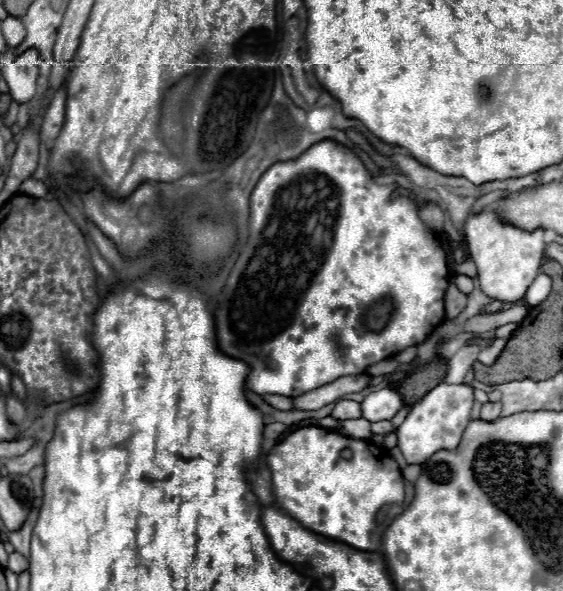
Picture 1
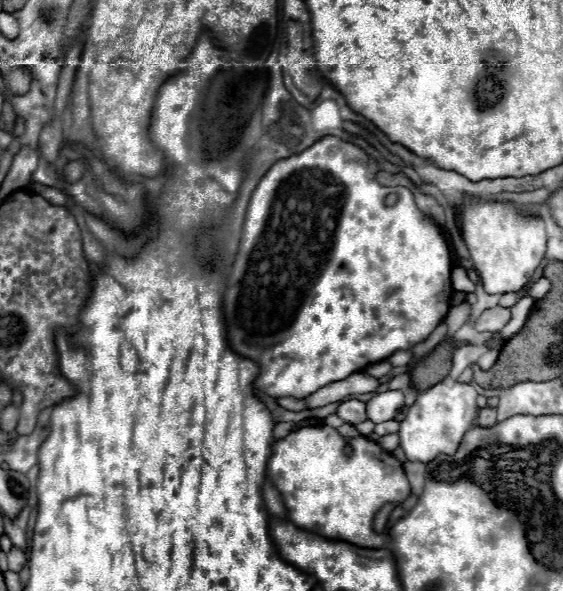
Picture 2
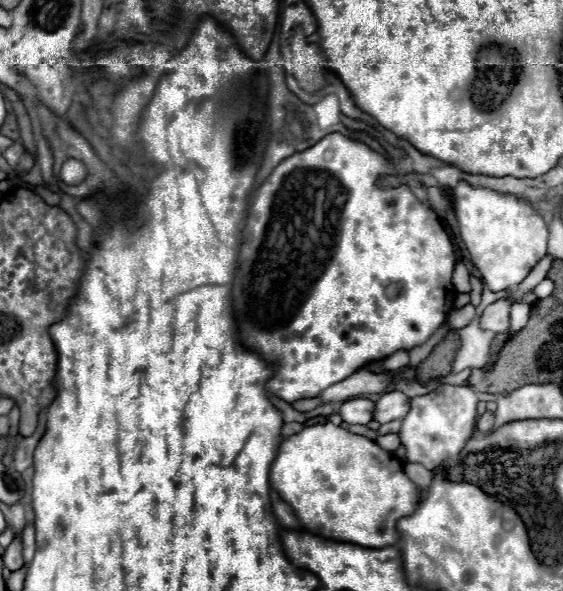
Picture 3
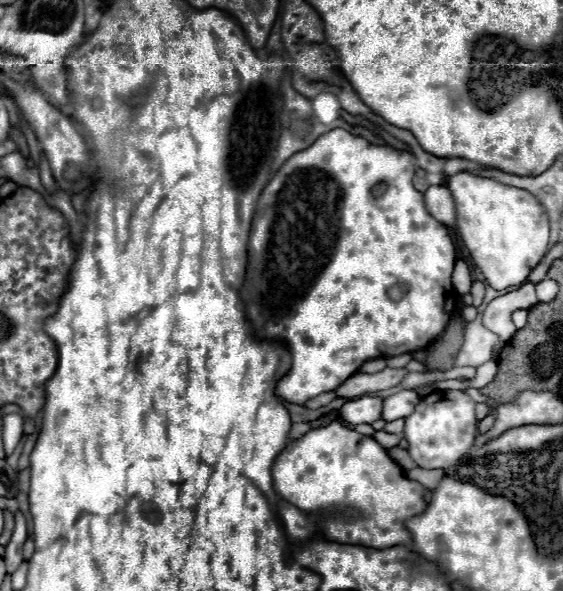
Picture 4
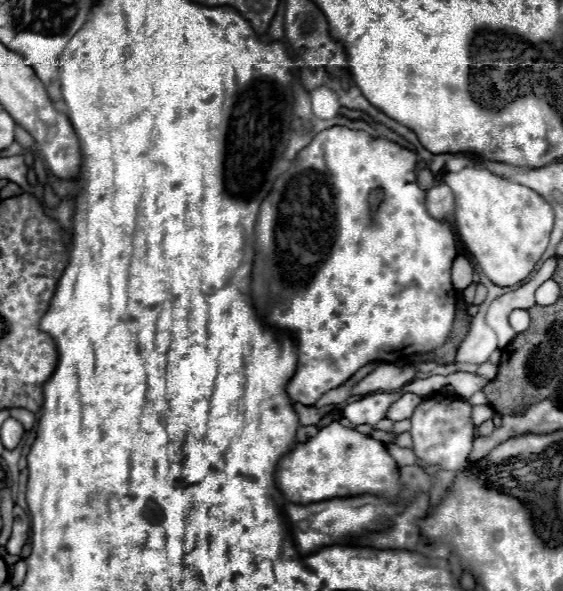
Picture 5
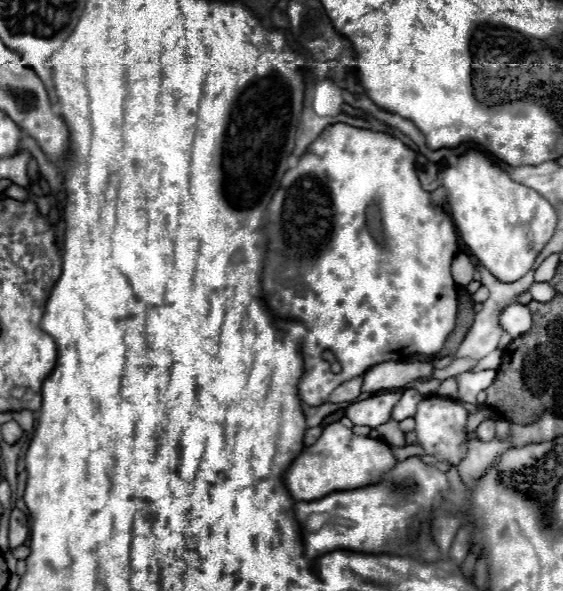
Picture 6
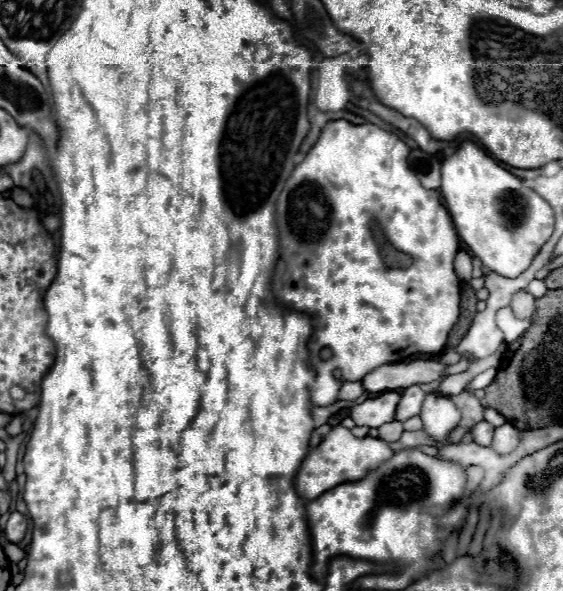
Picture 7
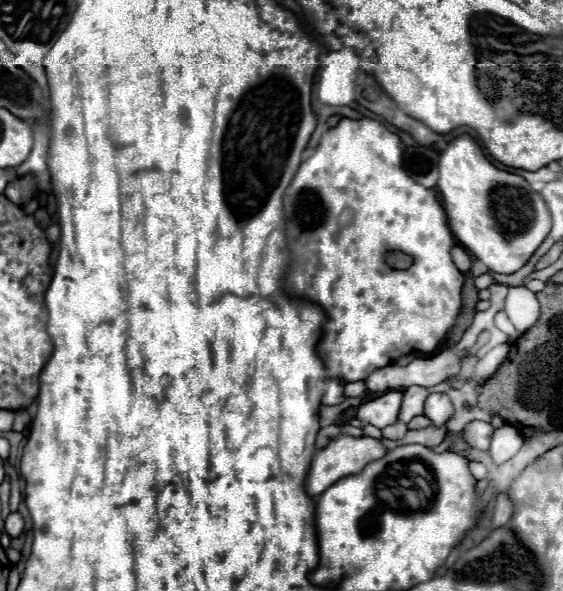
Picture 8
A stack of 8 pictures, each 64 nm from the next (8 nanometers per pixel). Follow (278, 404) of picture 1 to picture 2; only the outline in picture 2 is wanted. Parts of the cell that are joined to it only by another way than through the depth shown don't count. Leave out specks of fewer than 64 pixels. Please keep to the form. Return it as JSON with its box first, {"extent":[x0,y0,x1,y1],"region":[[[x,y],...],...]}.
{"extent":[276,396,306,412],"region":[[[286,396],[286,398],[276,398],[276,402],[278,402],[282,408],[286,408],[286,410],[292,410],[292,412],[300,412],[300,410],[304,410],[304,408],[306,408],[304,400],[290,398],[290,396]]]}

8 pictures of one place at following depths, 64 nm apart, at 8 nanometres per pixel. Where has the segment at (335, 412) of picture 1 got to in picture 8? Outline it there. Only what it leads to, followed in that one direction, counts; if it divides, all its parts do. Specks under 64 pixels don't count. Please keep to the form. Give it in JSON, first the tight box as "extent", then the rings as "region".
{"extent":[356,392,402,428],"region":[[[386,392],[384,396],[358,406],[356,418],[362,420],[364,424],[384,428],[398,420],[400,402],[402,402],[402,392]]]}

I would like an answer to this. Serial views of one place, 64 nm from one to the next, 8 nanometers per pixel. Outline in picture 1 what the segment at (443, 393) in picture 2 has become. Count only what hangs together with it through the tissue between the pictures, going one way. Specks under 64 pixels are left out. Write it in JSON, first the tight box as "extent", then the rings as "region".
{"extent":[398,384,474,464],"region":[[[438,384],[424,396],[424,400],[416,402],[412,410],[408,412],[406,420],[398,426],[398,448],[404,454],[408,464],[422,464],[432,456],[432,452],[438,452],[440,448],[456,448],[460,442],[460,436],[470,420],[470,410],[474,402],[474,388],[466,384]]]}

